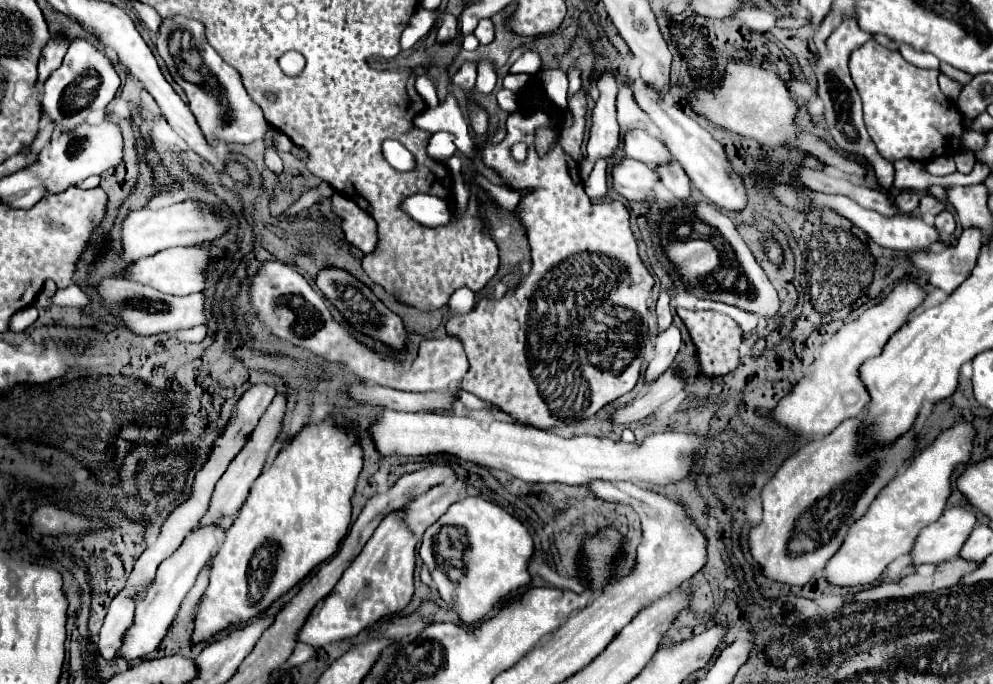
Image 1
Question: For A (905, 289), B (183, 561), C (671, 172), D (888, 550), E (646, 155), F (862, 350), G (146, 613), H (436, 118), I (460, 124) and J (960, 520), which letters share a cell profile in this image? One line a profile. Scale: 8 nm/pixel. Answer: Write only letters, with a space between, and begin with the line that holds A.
A F
B G
C
D
E
H I
J

